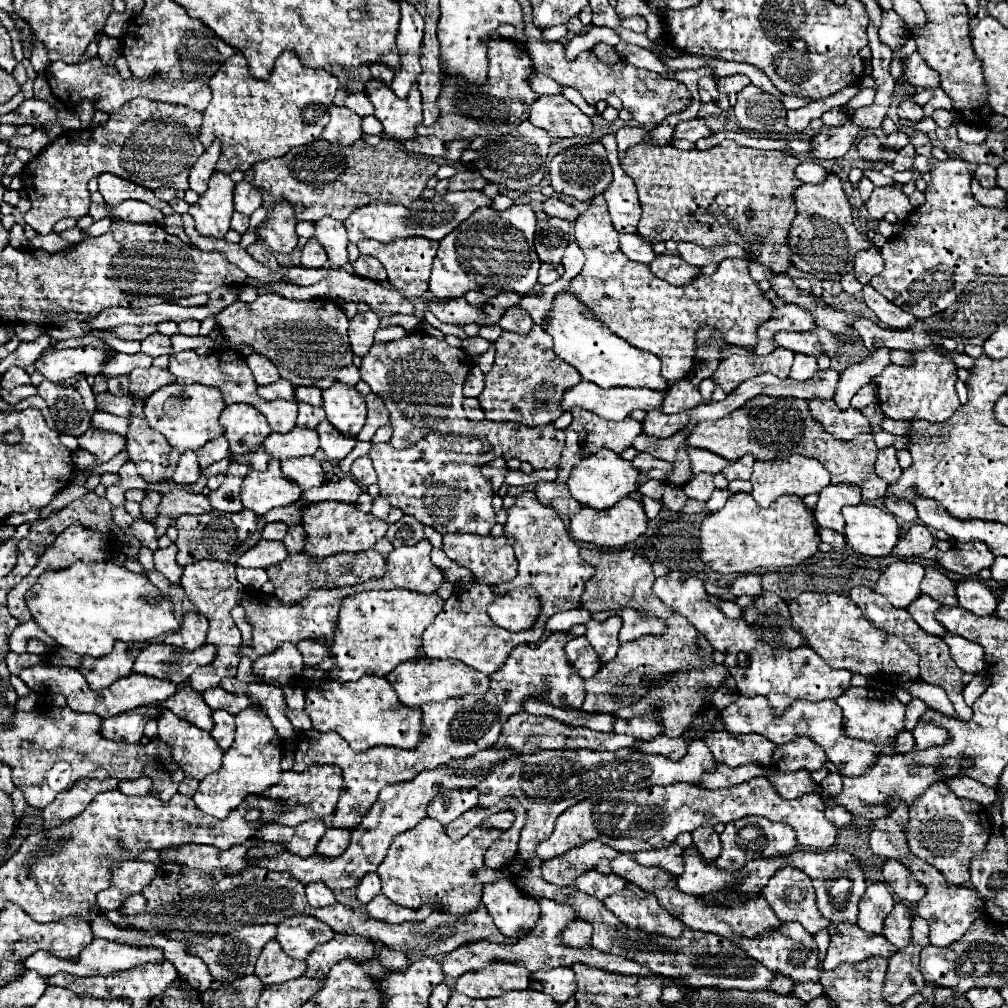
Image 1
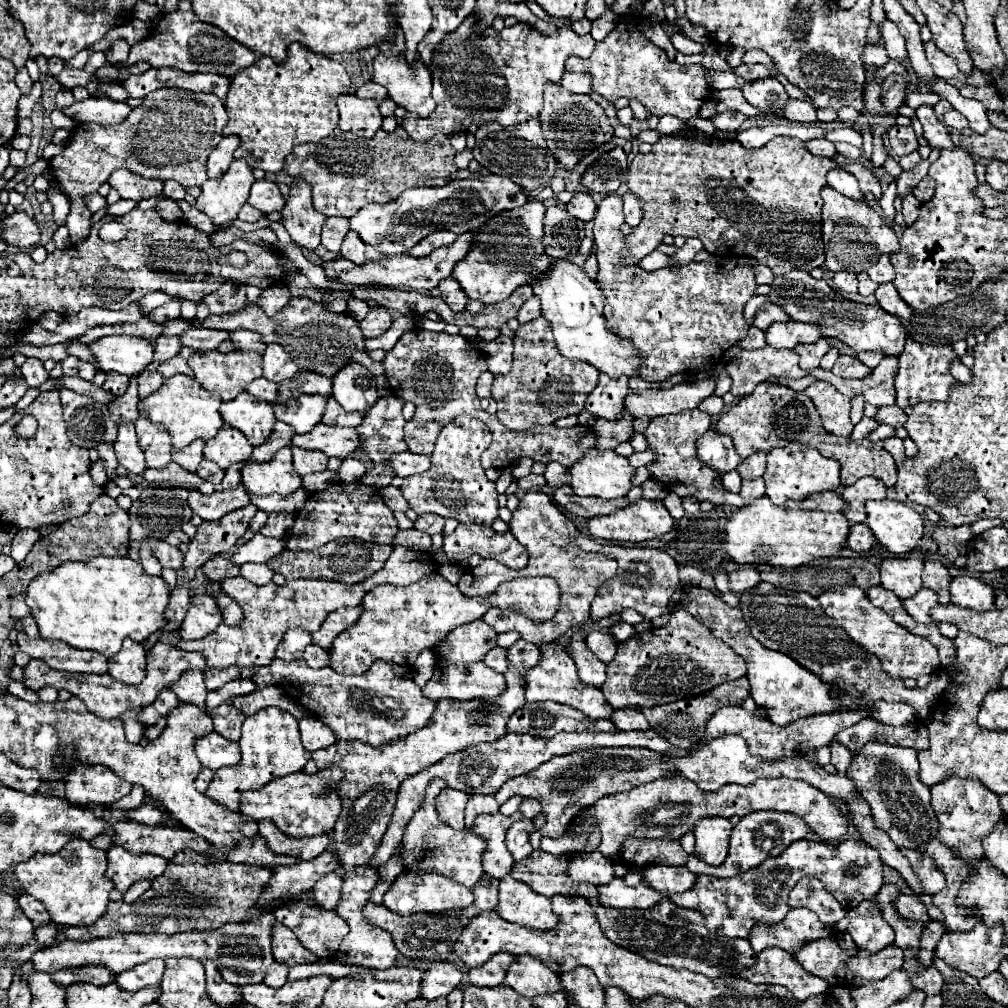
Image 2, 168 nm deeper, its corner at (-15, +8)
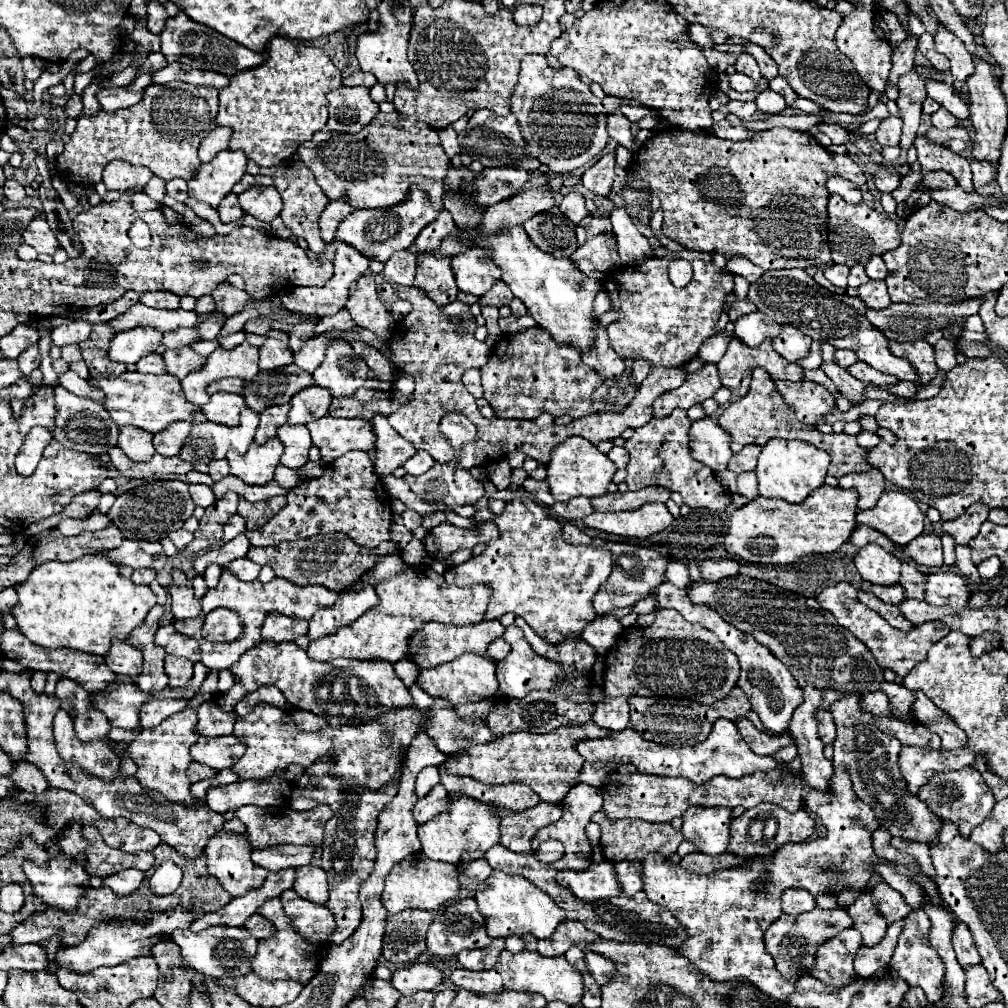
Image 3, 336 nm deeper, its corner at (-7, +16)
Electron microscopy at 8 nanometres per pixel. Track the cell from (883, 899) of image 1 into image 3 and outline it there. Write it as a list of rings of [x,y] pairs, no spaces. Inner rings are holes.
[[[922,908],[913,910],[908,918],[902,920],[904,928],[900,932],[898,938],[898,946],[894,950],[894,956],[890,960],[890,966],[900,974],[900,978],[904,978],[910,986],[920,986],[926,994],[926,998],[930,1000],[930,1004],[938,1002],[944,994],[942,990],[942,980],[944,980],[944,964],[940,960],[940,956],[932,950],[932,946],[928,944],[928,930],[930,930],[930,920]]]

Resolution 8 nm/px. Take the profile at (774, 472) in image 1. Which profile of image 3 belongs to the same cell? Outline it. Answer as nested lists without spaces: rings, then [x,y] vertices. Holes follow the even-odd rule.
[[[770,440],[760,456],[756,466],[758,490],[764,498],[782,498],[792,504],[800,504],[812,490],[824,486],[826,468],[830,464],[830,456],[816,446],[808,446],[800,440]]]

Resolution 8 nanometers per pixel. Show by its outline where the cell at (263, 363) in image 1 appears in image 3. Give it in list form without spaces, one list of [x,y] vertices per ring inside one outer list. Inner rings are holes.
[[[274,338],[264,340],[264,344],[260,346],[260,362],[258,362],[262,372],[282,368],[290,362],[292,362],[292,352],[290,352],[286,342],[280,342]]]

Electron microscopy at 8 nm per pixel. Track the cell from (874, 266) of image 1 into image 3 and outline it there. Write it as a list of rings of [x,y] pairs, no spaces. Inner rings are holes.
[[[880,256],[870,258],[870,262],[866,264],[866,274],[872,280],[884,280],[886,278],[886,264],[884,264],[884,260]]]

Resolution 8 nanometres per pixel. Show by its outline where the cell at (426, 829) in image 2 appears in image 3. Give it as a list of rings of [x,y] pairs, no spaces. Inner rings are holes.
[[[436,766],[422,768],[420,774],[418,774],[418,778],[416,778],[416,796],[418,796],[418,800],[424,798],[424,796],[432,790],[432,786],[434,786],[436,782],[440,782],[440,772],[438,772],[438,768],[436,768]]]

